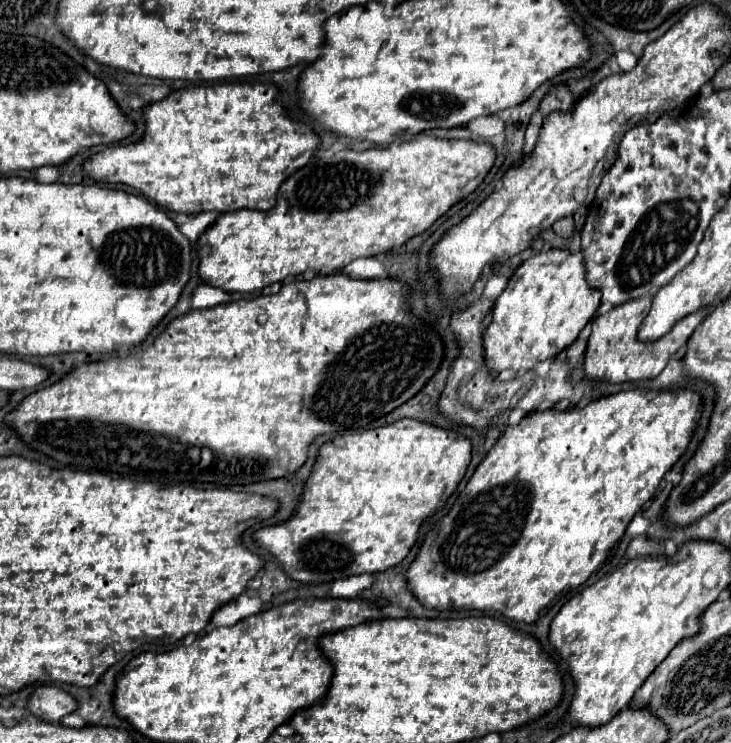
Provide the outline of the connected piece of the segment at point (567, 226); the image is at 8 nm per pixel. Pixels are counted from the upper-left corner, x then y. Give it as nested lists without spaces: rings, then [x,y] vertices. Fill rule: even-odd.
[[[562,217],[560,221],[556,221],[552,225],[552,229],[554,229],[554,233],[558,233],[562,237],[570,237],[574,233],[574,221],[572,221],[572,217]]]

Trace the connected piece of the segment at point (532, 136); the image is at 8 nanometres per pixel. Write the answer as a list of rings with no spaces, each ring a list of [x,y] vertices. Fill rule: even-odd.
[[[537,110],[532,116],[528,127],[525,131],[525,142],[523,145],[523,152],[525,155],[531,155],[533,149],[538,140],[540,133],[541,125],[543,123],[542,115],[539,110]]]

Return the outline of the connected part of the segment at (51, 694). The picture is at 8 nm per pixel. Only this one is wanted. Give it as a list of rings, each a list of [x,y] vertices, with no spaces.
[[[38,687],[28,701],[28,707],[36,717],[48,723],[60,723],[64,715],[76,711],[76,699],[60,687]]]

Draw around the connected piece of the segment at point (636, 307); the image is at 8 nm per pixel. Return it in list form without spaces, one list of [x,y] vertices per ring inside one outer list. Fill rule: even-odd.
[[[652,295],[636,301],[628,301],[624,305],[618,305],[610,309],[608,313],[594,319],[592,335],[588,339],[586,355],[584,355],[584,373],[588,379],[594,381],[612,381],[612,383],[624,383],[624,381],[638,381],[638,379],[652,379],[660,375],[660,371],[666,367],[670,357],[690,339],[692,331],[702,323],[702,319],[708,315],[708,307],[702,307],[700,311],[688,315],[688,319],[680,319],[672,331],[662,335],[656,341],[640,341],[638,329],[644,317],[648,315],[652,305]]]

